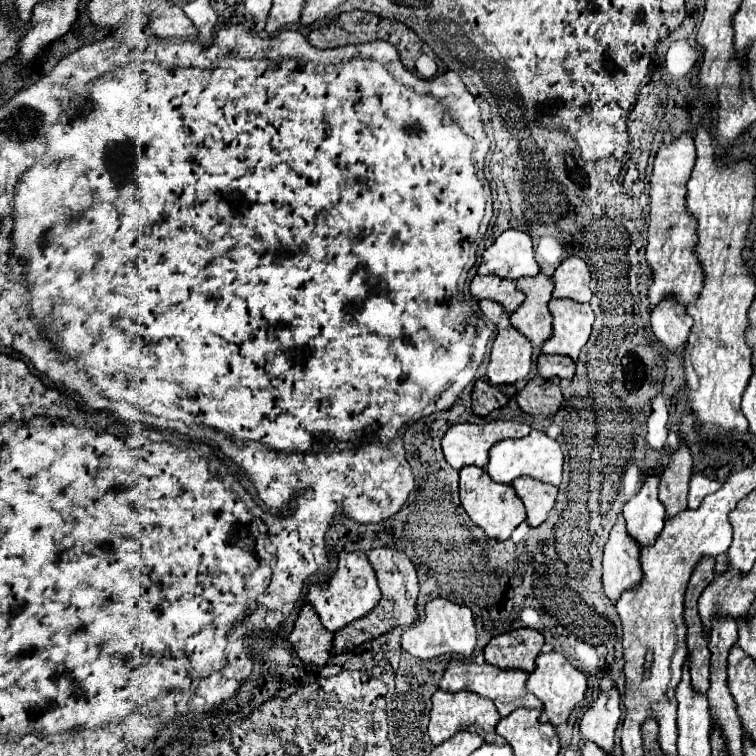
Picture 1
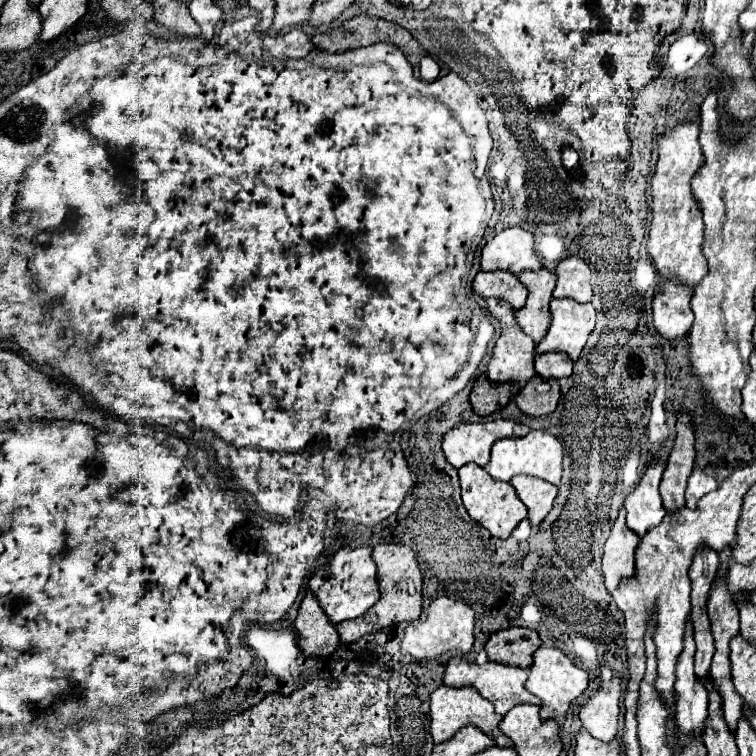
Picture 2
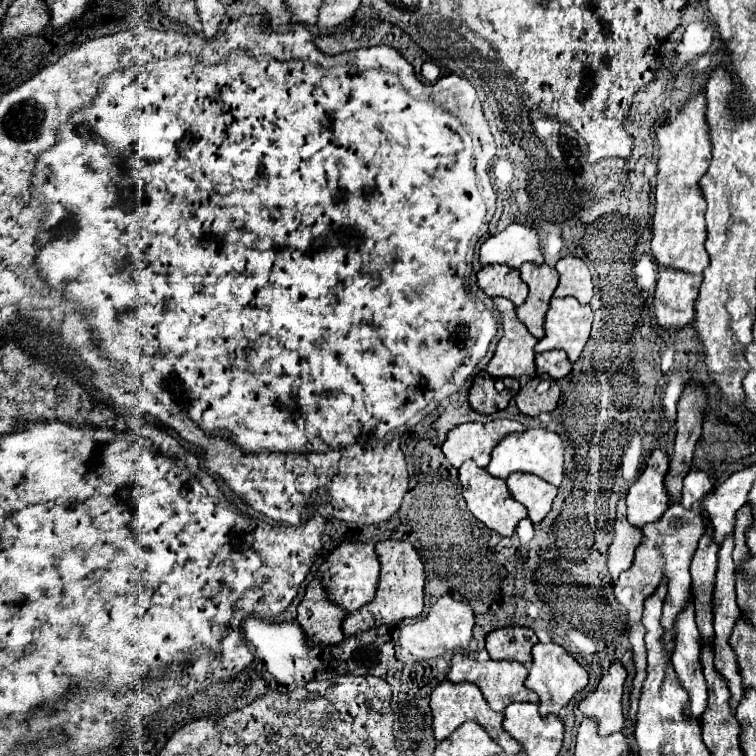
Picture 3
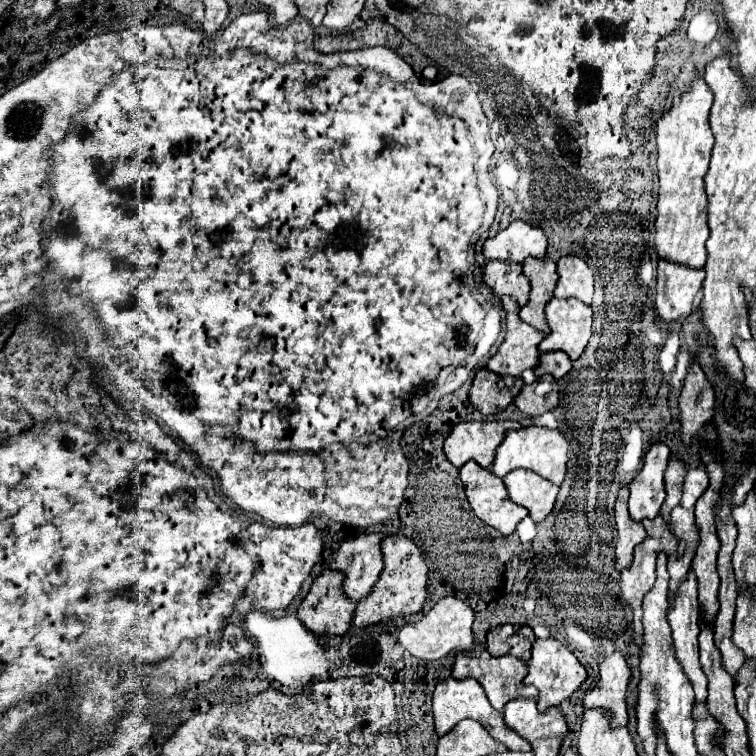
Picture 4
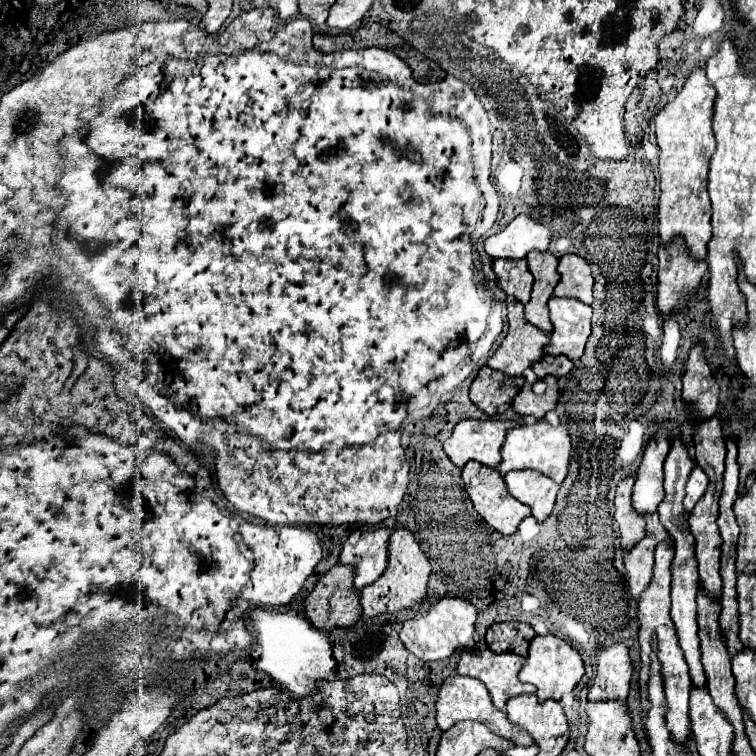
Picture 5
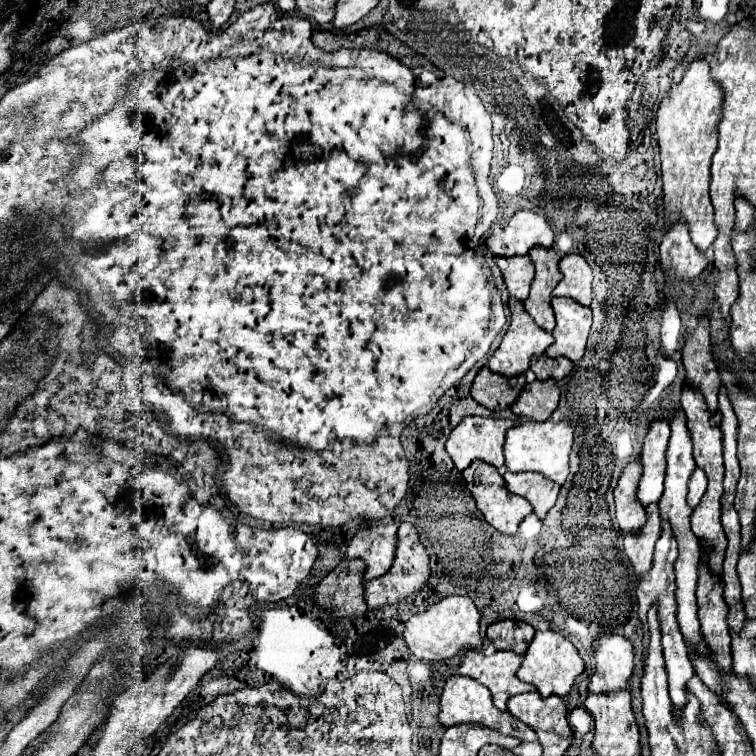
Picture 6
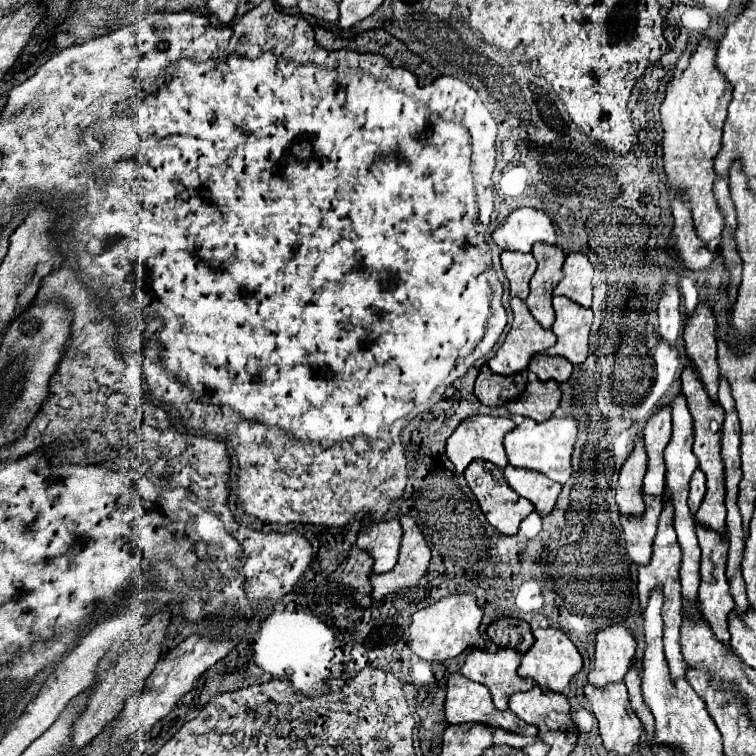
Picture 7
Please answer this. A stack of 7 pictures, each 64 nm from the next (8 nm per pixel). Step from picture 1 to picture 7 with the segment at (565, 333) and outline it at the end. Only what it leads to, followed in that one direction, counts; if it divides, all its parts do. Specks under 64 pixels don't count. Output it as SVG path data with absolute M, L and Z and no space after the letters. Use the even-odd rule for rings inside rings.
M554 296L556 322L552 332L558 342L546 350L550 356L564 356L572 364L582 364L588 356L588 332L592 324L592 310L568 298Z

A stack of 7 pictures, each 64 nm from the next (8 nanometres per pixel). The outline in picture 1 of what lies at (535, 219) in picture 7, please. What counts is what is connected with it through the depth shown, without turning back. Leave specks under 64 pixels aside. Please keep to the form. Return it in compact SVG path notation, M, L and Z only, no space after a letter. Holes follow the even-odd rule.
M520 230L502 232L494 244L484 250L482 264L478 266L478 274L494 274L510 280L536 276L538 272L540 268L534 260L532 238Z

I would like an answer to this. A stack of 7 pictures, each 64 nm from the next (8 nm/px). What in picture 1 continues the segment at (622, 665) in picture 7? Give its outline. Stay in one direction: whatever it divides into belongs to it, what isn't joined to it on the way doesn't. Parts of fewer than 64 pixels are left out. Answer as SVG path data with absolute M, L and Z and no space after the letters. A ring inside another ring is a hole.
M616 688L602 692L594 706L582 716L580 732L588 742L598 744L604 752L610 752L614 746L614 732L620 720L620 696Z

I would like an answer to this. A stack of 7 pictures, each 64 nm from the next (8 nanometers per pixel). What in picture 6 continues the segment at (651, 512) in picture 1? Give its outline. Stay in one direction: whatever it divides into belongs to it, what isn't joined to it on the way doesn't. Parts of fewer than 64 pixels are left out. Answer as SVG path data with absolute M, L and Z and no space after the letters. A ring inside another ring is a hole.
M666 420L654 422L646 434L642 450L642 478L638 484L638 502L642 506L656 504L662 496L662 482L666 470L666 448L670 438L670 426Z

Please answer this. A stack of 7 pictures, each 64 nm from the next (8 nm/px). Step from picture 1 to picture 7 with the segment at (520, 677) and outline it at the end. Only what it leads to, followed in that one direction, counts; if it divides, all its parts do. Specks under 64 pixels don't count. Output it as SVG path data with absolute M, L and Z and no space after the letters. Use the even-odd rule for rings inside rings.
M474 648L468 652L466 662L462 664L462 674L474 682L488 686L492 700L498 710L508 710L508 698L516 692L534 688L532 680L524 680L516 674L522 656L512 648L480 650Z

